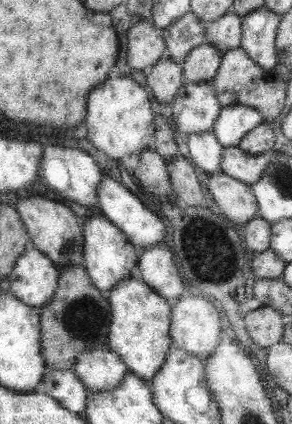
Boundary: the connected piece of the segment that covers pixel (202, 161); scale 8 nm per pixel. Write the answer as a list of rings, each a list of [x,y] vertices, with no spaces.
[[[212,131],[187,135],[188,154],[192,162],[207,175],[217,173],[221,168],[222,149]]]

